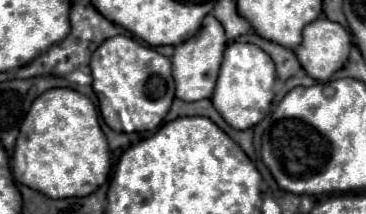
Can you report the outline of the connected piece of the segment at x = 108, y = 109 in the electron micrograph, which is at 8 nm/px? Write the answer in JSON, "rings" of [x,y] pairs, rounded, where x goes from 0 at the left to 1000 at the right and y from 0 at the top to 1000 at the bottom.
{"rings":[[[342,164],[303,173],[265,220],[249,266],[249,350],[276,547],[309,612],[361,621],[429,603],[478,463],[467,285],[418,220]]]}

